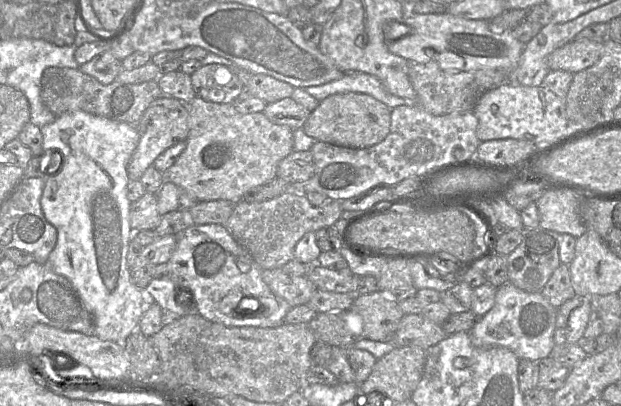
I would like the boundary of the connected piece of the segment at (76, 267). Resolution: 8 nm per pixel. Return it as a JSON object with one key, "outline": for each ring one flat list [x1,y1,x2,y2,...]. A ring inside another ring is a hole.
{"outline":[[72,111,57,116,55,120,40,128,43,136,43,150,59,151,62,155,62,166,57,173,45,178,45,187,40,199,41,208,45,218,57,229,57,242,49,255,47,265,56,273,66,277,73,285,76,293,82,300,84,306,92,317,95,335,102,340,110,340,119,344,124,344,128,336,136,331,139,327,140,319,148,304,148,299,144,290,139,289,131,280,131,269,127,263,127,253,129,243,134,231,130,223,131,201,127,196,127,186,130,181,128,176,128,164,137,148,139,142,139,131,136,125,125,122,117,122,104,117,96,116,84,111]]}

